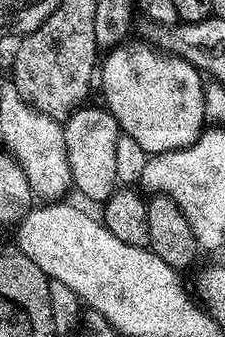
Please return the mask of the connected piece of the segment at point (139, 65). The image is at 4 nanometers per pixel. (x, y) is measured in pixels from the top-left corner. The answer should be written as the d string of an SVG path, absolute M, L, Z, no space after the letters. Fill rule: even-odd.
M124 41L118 47L110 48L104 54L107 55L104 59L102 56L97 71L98 86L99 83L103 86L102 102L118 121L120 132L133 137L133 141L137 141L137 145L141 145L148 156L188 147L205 129L204 76L180 55L170 54L163 49L154 51L147 43L131 42Z

